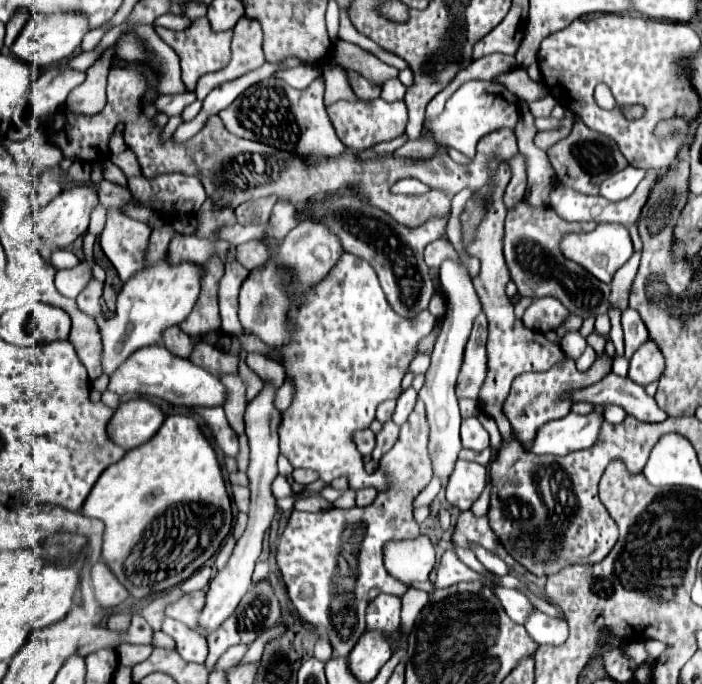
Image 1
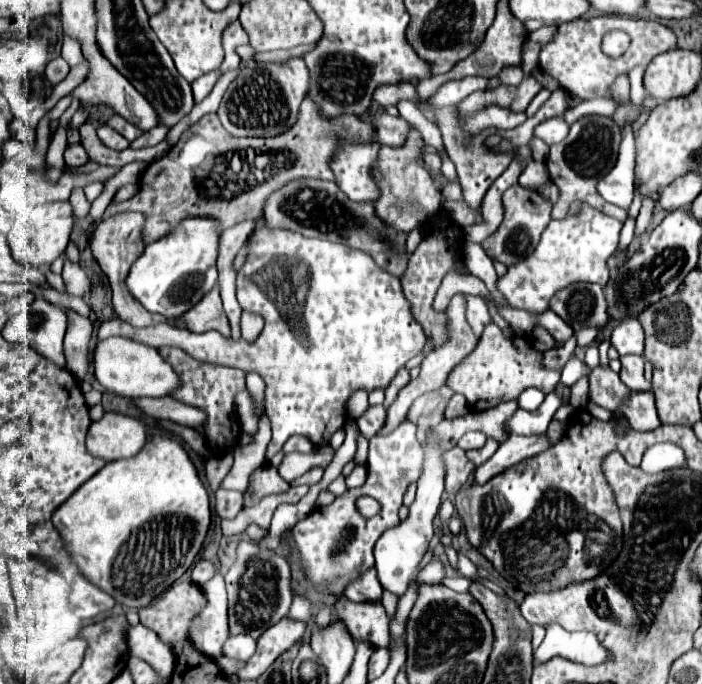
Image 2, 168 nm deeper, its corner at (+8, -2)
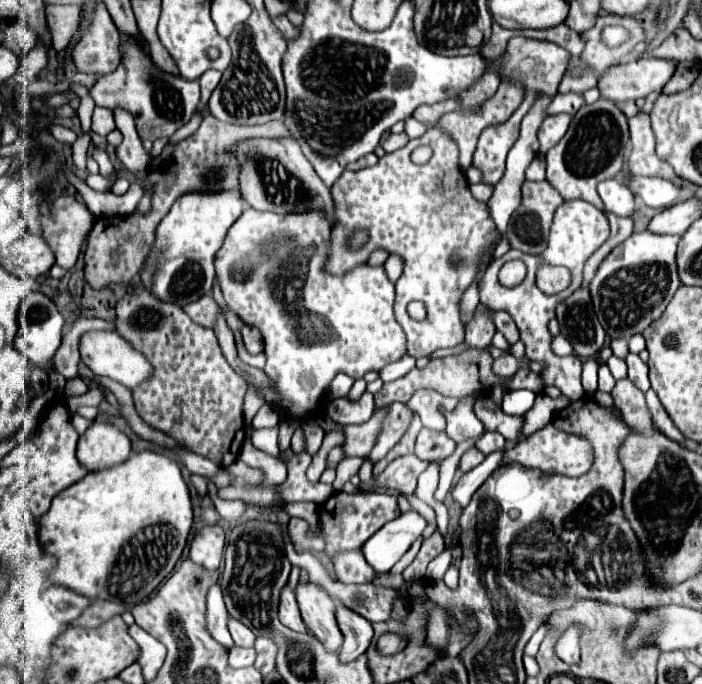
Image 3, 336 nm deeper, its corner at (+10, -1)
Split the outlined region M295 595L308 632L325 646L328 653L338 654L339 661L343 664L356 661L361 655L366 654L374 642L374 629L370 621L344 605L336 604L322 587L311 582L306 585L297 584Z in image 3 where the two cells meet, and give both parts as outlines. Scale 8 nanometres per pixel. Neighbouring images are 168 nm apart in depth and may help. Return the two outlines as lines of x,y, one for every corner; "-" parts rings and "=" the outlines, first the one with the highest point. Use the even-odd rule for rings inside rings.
311,582
297,584
295,595
308,632
325,646
328,653
339,654
344,638
337,624
336,601
322,587
=
336,604
336,616
344,638
338,658
343,664
351,663
369,650
374,642
374,629
370,621
344,605

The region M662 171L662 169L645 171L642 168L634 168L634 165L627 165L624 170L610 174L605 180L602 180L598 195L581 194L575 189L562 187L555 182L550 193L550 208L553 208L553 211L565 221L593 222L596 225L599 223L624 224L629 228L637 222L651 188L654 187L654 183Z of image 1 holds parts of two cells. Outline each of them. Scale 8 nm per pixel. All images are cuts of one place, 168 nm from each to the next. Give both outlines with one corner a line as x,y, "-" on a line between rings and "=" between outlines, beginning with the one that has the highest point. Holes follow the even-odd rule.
627,165
627,168
620,172
610,174
602,184
599,185
598,195
610,200
610,202
617,202
633,194
637,189
637,185
641,183
646,171
642,168
634,168
634,165
=
650,169
646,171
641,183
637,185
637,189
633,191
631,196
627,199
623,199
617,202
610,202
600,195
585,195
576,192
575,189
562,187
558,183
554,183
550,193
550,208
558,214
560,218
565,221
575,222
593,222
596,225
599,223
614,223
624,224
626,227
632,227
639,218
639,213
642,211
643,205
646,204
648,195
650,195
651,188
654,187
654,183
660,177
662,169

